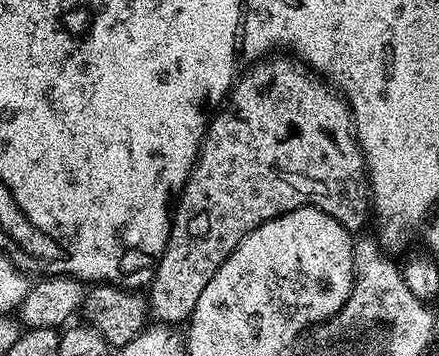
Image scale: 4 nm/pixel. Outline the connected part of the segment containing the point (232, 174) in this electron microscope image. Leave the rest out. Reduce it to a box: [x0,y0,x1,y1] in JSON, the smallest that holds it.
[148,57,372,325]

